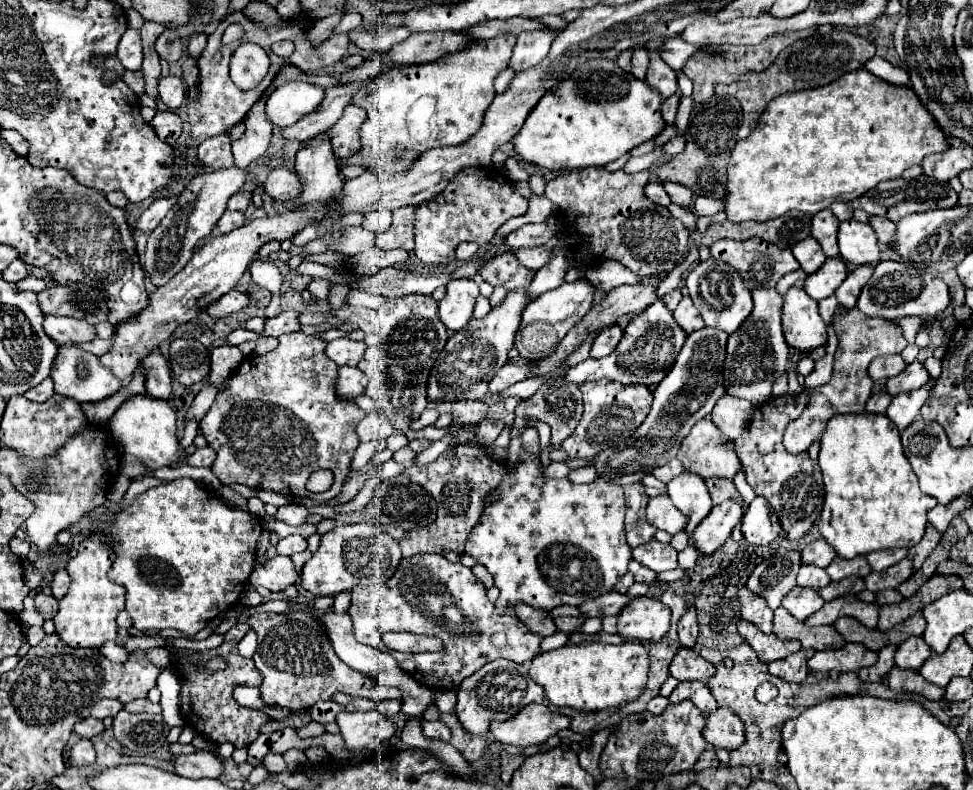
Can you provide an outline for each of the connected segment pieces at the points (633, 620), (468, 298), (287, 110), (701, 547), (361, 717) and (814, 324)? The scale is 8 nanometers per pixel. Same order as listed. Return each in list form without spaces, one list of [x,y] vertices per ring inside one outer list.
[[[638,597],[622,609],[618,617],[618,635],[626,641],[658,641],[668,633],[670,609],[652,597]]]
[[[452,279],[446,295],[438,301],[440,321],[450,331],[460,331],[470,319],[474,301],[478,297],[478,285],[472,279]]]
[[[294,81],[274,89],[272,97],[266,101],[266,117],[274,127],[288,127],[300,121],[304,115],[312,113],[320,101],[324,99],[324,91],[310,83]]]
[[[724,501],[716,505],[710,515],[706,515],[706,519],[700,523],[700,527],[696,527],[696,531],[692,533],[692,545],[702,555],[718,551],[730,537],[732,529],[740,523],[742,515],[744,511],[740,509],[740,505],[736,505],[736,501]]]
[[[378,709],[342,711],[336,717],[336,723],[346,741],[346,747],[352,751],[374,749],[396,733],[396,725],[388,717],[380,715]]]
[[[790,287],[784,295],[782,329],[786,343],[800,353],[810,353],[828,343],[826,323],[818,313],[818,303],[798,287]]]

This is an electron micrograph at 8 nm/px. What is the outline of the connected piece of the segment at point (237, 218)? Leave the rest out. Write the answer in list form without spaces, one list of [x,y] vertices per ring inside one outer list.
[[[224,211],[224,215],[220,217],[220,221],[218,221],[218,229],[222,231],[222,233],[228,233],[228,231],[234,231],[236,227],[242,227],[246,223],[246,217],[244,217],[244,213],[240,213],[240,211]]]

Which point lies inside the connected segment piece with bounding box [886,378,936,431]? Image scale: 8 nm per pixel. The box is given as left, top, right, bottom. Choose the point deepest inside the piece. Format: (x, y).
(903, 410)

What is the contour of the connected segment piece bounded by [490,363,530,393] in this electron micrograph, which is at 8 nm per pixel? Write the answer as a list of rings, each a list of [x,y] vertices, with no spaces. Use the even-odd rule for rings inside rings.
[[[508,363],[504,369],[500,369],[494,379],[490,381],[490,391],[492,393],[498,393],[518,381],[524,381],[528,377],[528,371],[530,371],[530,365],[516,365],[516,363]]]

